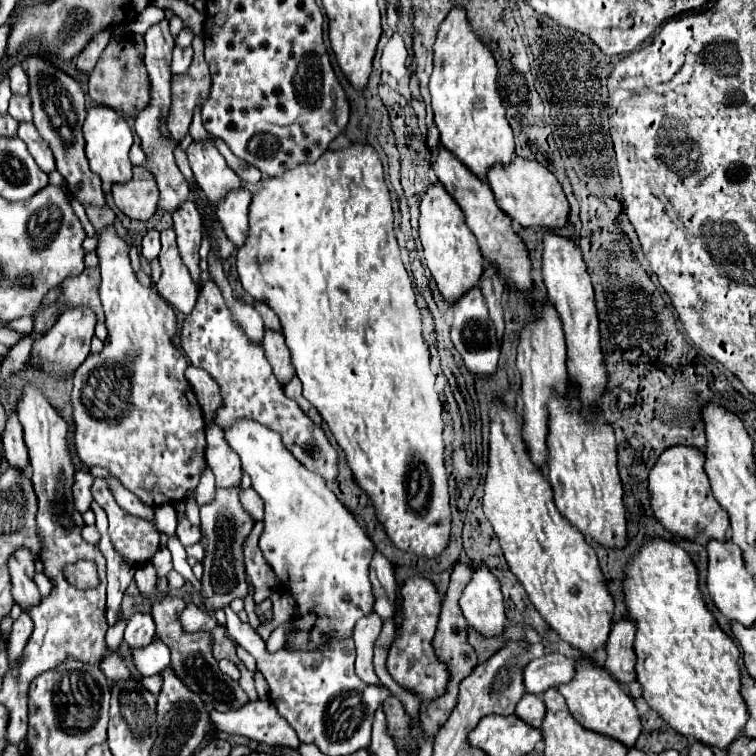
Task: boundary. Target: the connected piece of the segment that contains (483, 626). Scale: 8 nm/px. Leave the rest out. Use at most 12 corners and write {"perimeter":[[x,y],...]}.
{"perimeter":[[476,567],[460,597],[468,625],[502,641],[506,613],[500,583]]}

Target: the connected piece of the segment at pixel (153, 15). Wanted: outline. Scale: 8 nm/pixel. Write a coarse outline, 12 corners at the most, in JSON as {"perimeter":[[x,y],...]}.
{"perimeter":[[148,5],[132,23],[132,33],[146,33],[164,19],[164,9]]}

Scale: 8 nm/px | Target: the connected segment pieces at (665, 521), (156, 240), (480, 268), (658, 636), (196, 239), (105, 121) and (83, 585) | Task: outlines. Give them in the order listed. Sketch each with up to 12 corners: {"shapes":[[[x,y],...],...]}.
{"shapes":[[[676,445],[648,477],[650,507],[672,535],[726,541],[700,449]],[[146,231],[142,255],[152,261],[160,253],[160,233]],[[444,187],[420,203],[426,265],[448,303],[474,289],[484,257]],[[688,553],[626,567],[636,681],[674,731],[742,735],[740,649]],[[188,199],[172,217],[180,257],[200,291],[202,221]],[[90,107],[84,139],[104,183],[132,177],[132,129],[118,111]],[[92,561],[68,565],[66,577],[80,589],[98,585]]]}

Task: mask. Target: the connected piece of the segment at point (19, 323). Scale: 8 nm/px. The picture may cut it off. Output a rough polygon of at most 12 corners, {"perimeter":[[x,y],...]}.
{"perimeter":[[34,314],[7,322],[6,327],[19,333],[31,333]]}

